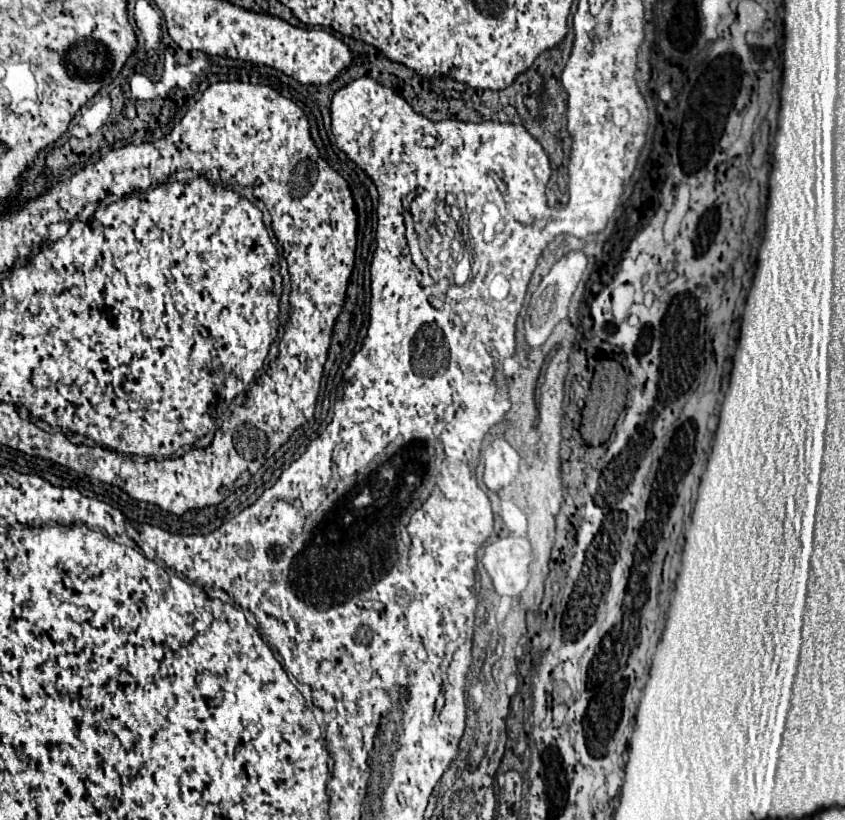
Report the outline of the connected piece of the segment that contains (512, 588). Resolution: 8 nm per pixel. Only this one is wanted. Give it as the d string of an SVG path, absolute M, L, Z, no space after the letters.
M508 535L490 543L482 559L496 593L502 597L516 597L526 589L530 561L530 543L518 535Z

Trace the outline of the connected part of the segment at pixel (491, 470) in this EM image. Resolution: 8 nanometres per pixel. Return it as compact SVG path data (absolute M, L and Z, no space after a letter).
M494 439L488 449L484 451L484 475L482 481L486 489L498 493L504 489L518 473L518 453L516 449L504 441L504 439Z

